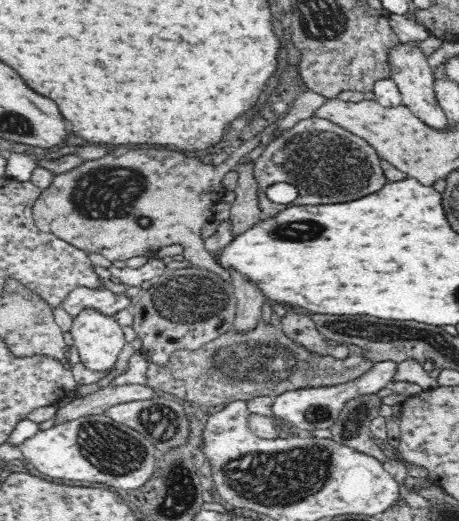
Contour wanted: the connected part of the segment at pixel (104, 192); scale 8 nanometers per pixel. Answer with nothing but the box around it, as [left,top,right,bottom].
[31,122,276,281]

